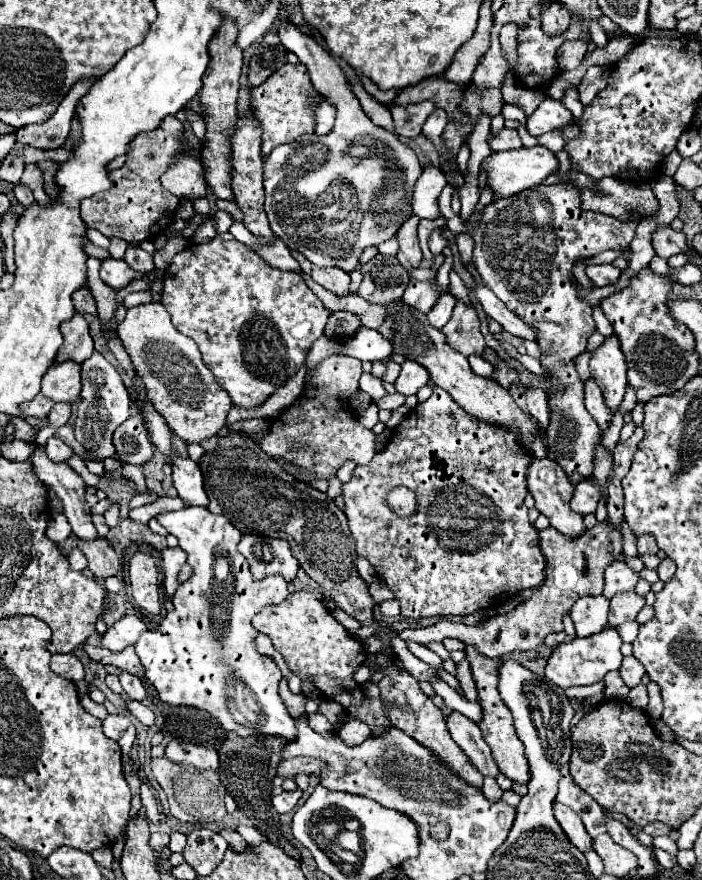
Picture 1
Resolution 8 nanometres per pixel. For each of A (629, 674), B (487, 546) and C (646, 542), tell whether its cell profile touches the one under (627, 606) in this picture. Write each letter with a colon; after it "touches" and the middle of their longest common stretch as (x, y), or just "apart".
A: apart
B: apart
C: apart

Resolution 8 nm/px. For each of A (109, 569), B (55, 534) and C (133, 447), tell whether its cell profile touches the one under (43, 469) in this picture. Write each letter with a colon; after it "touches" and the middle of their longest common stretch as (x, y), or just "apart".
A: touches (88, 539)
B: touches (68, 522)
C: apart

